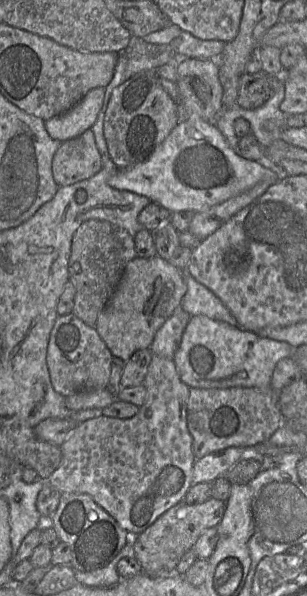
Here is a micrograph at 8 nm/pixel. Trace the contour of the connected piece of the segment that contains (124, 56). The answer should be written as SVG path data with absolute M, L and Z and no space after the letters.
M133 37L128 46L117 53L118 60L113 77L105 87L103 105L106 105L106 109L112 91L132 75L180 60L180 55L169 44L152 44L141 37Z

